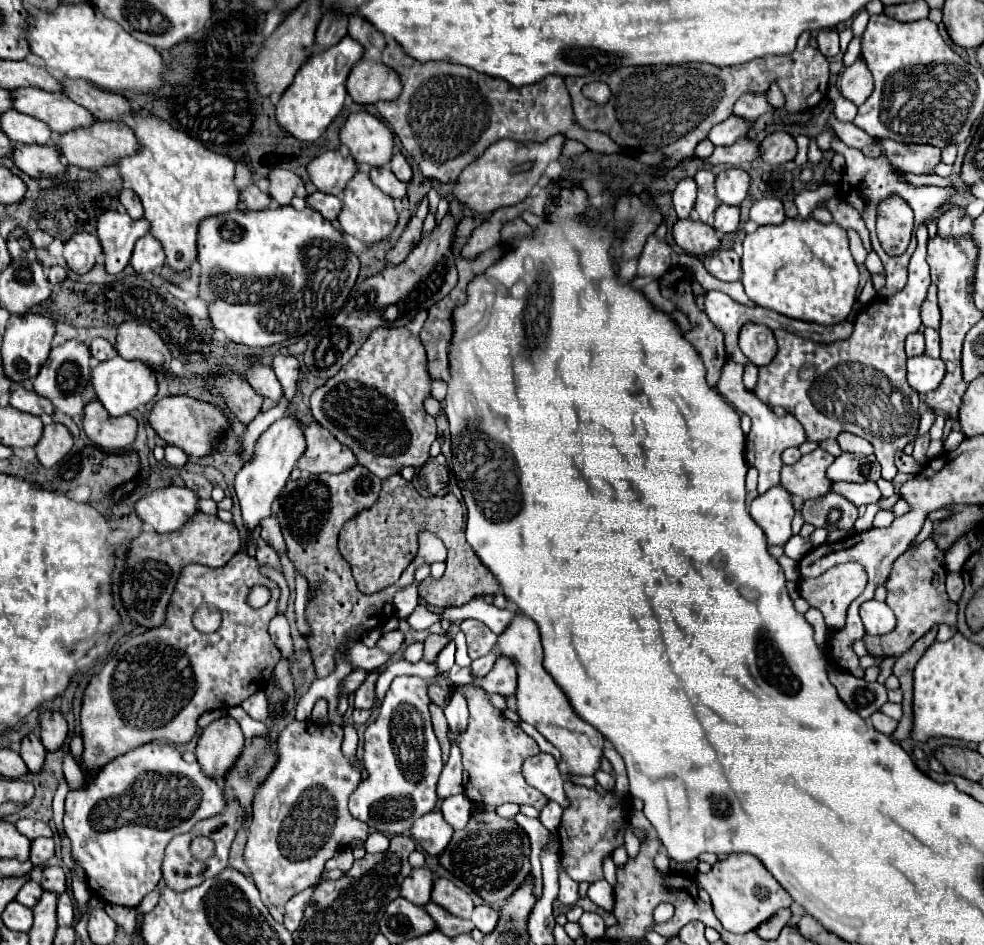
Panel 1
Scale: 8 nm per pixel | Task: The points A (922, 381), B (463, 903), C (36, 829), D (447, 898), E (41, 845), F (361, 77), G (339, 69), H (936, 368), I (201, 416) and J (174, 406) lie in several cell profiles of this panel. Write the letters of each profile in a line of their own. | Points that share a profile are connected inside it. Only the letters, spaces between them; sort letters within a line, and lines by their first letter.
A H
B D
C
E
F
G
I J

